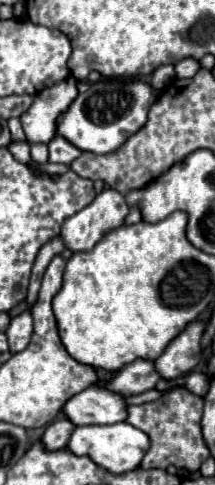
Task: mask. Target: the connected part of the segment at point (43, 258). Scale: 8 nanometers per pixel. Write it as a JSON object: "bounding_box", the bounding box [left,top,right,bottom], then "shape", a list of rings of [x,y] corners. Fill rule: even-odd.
{"bounding_box":[26,237,64,307],"shape":[[[56,237],[56,239],[52,239],[52,241],[48,241],[48,243],[40,249],[40,253],[38,253],[38,257],[36,257],[36,263],[34,263],[34,267],[32,267],[32,277],[30,277],[28,297],[26,297],[28,307],[32,307],[32,305],[36,303],[36,299],[38,299],[40,281],[42,281],[42,275],[44,275],[44,271],[46,271],[48,263],[52,261],[52,257],[60,255],[60,253],[62,253],[62,249],[64,249],[64,243],[62,243],[62,239],[60,239],[60,237]]]}

